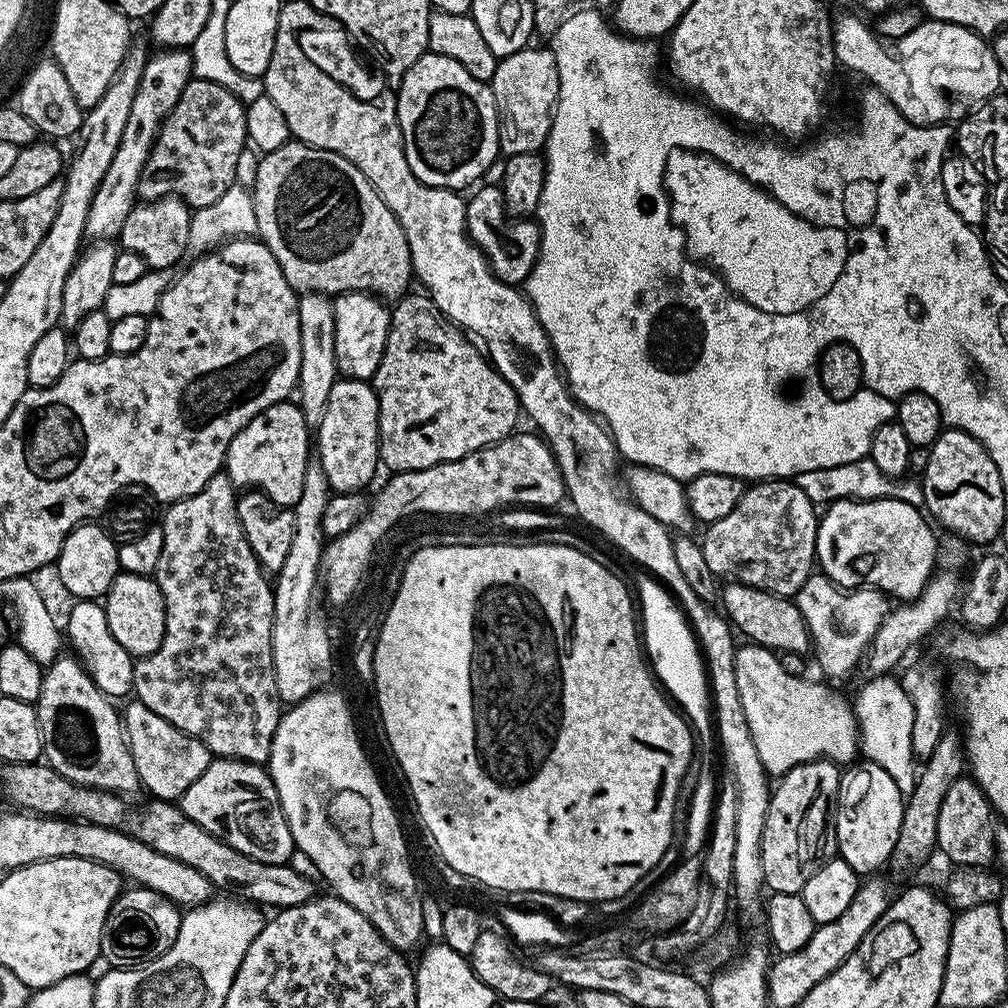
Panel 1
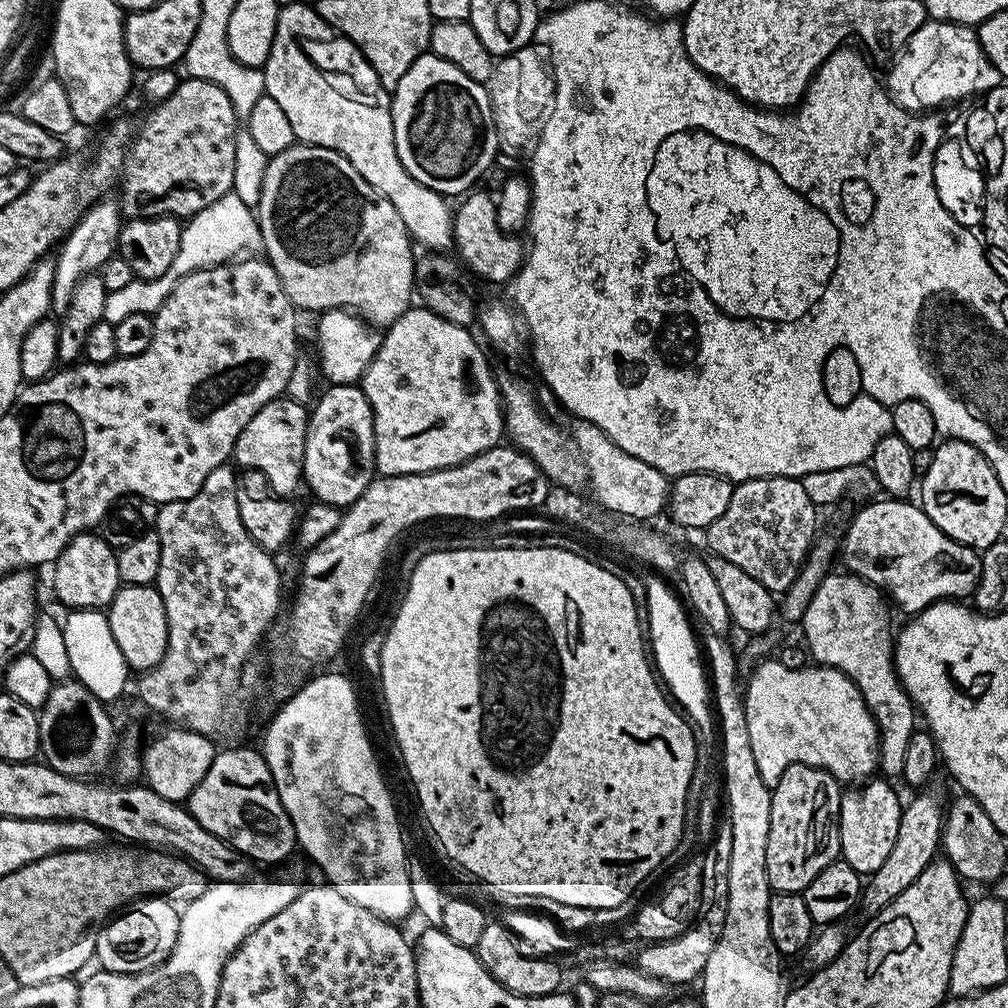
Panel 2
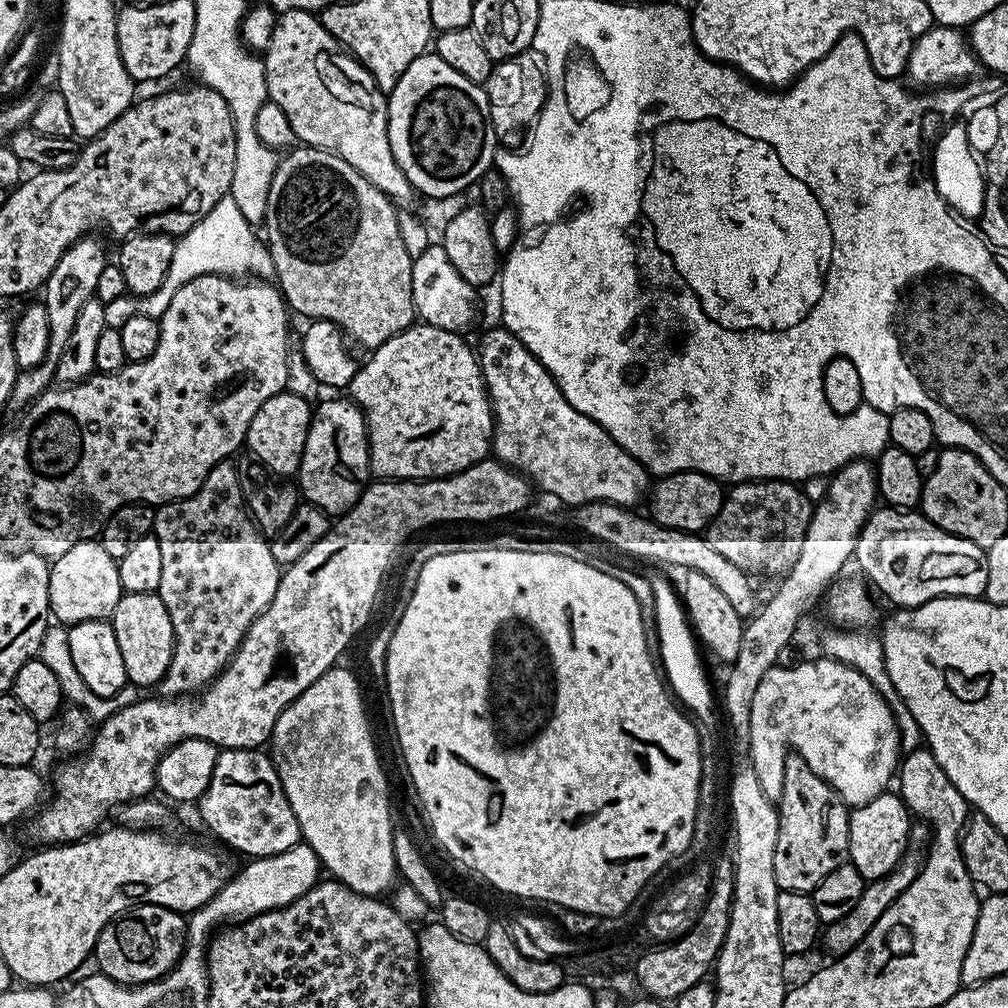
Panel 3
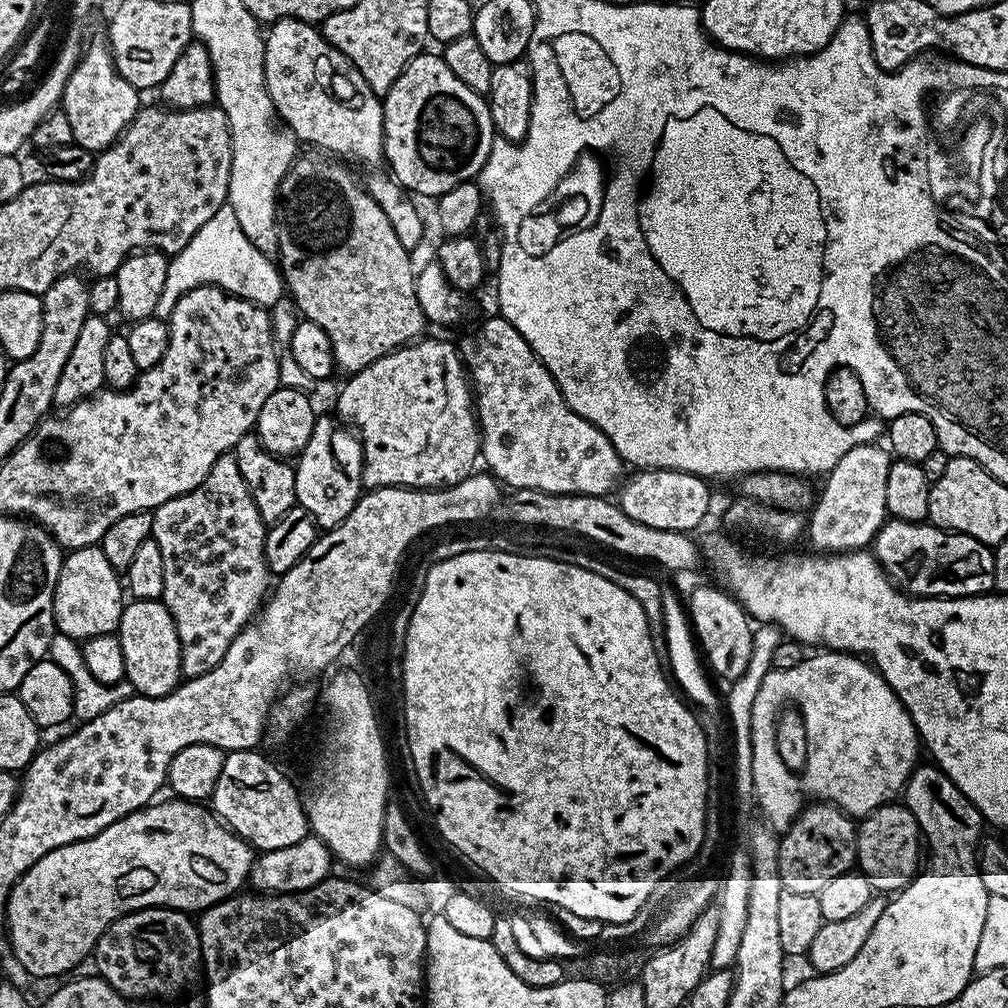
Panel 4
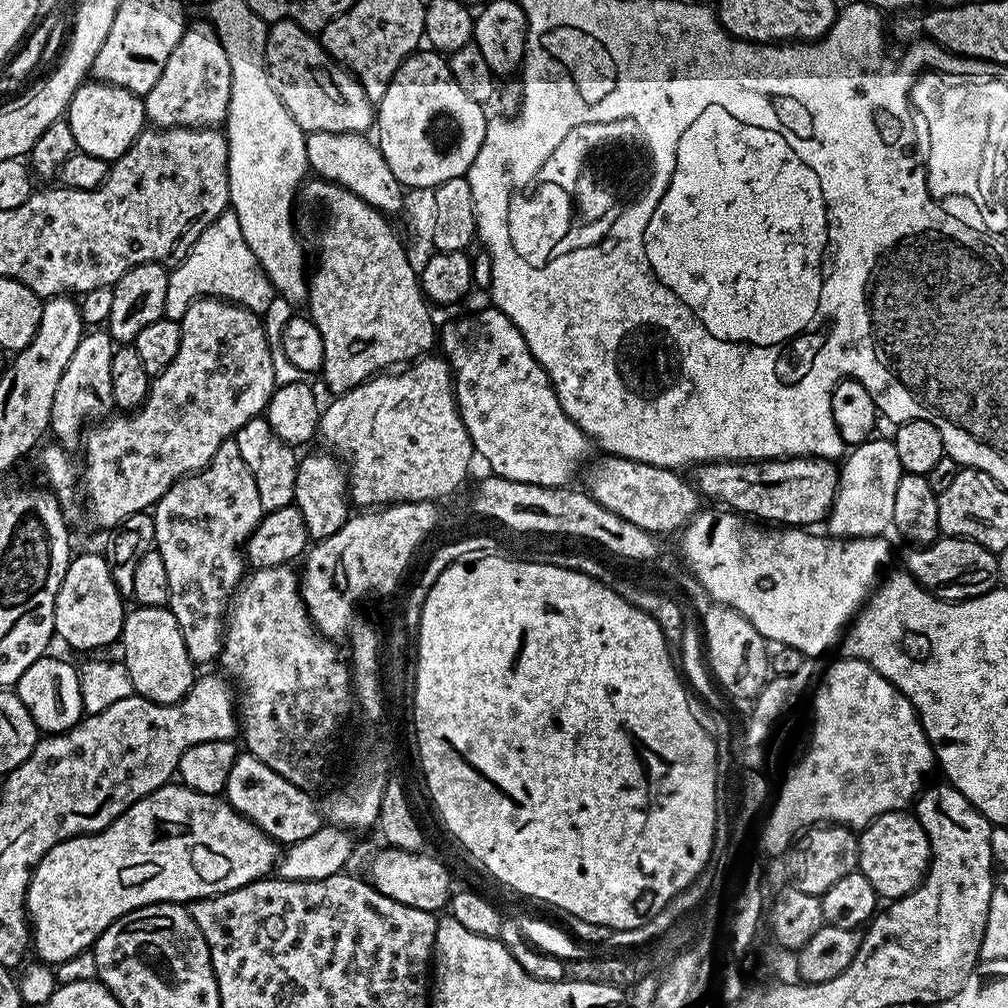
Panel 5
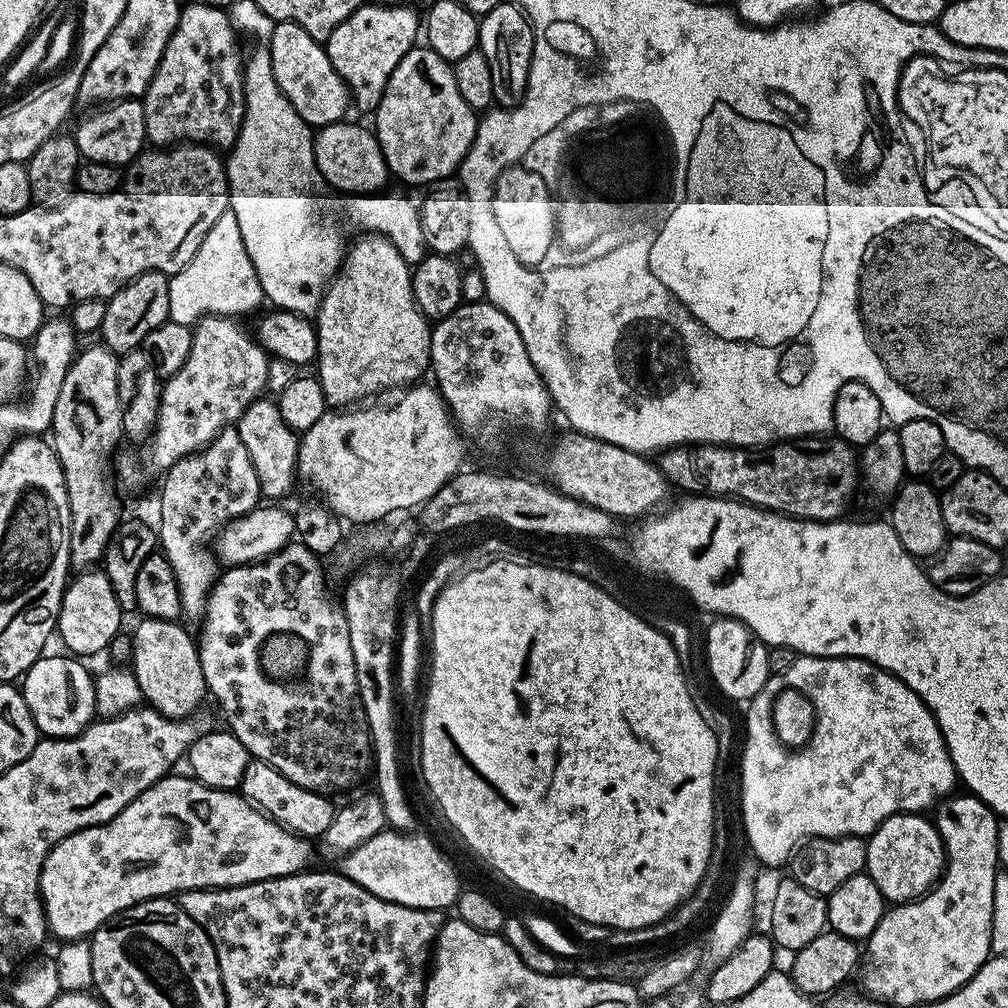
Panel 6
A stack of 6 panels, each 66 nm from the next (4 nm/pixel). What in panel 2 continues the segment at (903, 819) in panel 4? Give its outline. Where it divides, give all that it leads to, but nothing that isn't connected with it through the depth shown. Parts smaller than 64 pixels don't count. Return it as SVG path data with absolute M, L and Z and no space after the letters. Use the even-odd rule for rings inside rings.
M869 779L863 785L865 788L861 796L852 792L856 790L848 790L840 797L840 856L861 874L876 872L878 866L886 862L886 857L894 846L894 838L898 838L902 800L896 797L896 792L887 784L887 779L876 779Z

